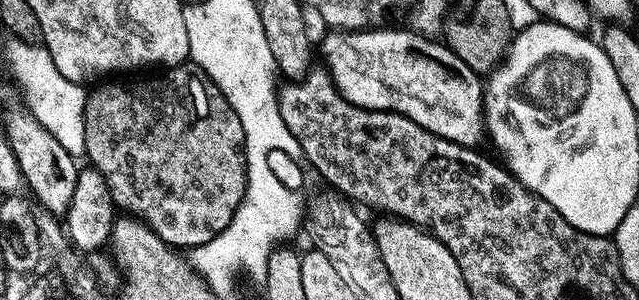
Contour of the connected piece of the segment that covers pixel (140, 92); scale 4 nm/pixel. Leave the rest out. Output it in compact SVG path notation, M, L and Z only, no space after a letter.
M184 62L173 67L166 67L154 80L141 80L132 88L129 84L105 84L101 82L94 92L90 91L85 98L85 156L88 163L93 166L105 164L117 164L117 172L121 176L129 176L129 184L133 187L133 192L137 196L121 196L118 195L115 200L118 209L126 208L126 213L132 214L136 219L146 223L153 229L161 241L172 246L177 250L186 250L185 248L200 249L202 244L211 242L211 238L215 238L223 230L227 230L227 226L231 222L231 218L235 218L235 210L239 210L239 206L245 197L245 183L247 182L247 174L245 173L245 135L243 134L243 122L239 122L239 114L235 114L235 110L231 110L231 106L227 102L227 98L219 90L219 86L215 86L215 82L192 62Z

